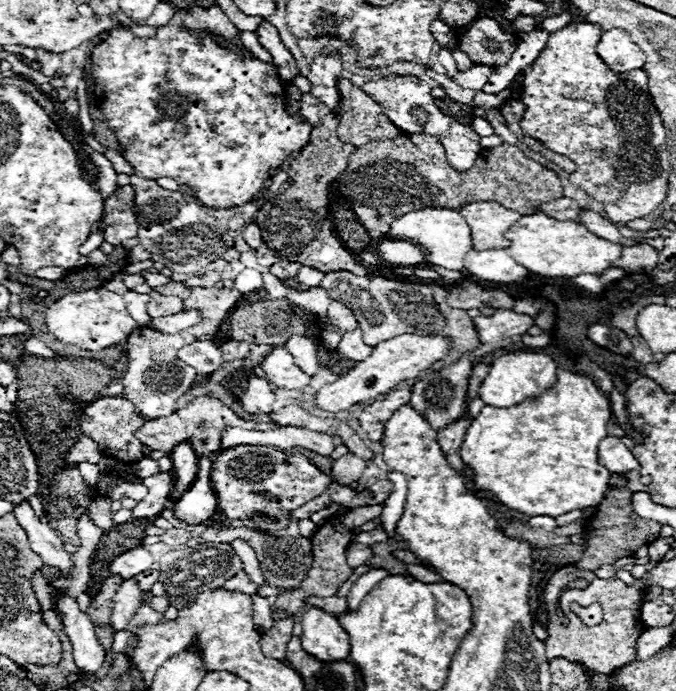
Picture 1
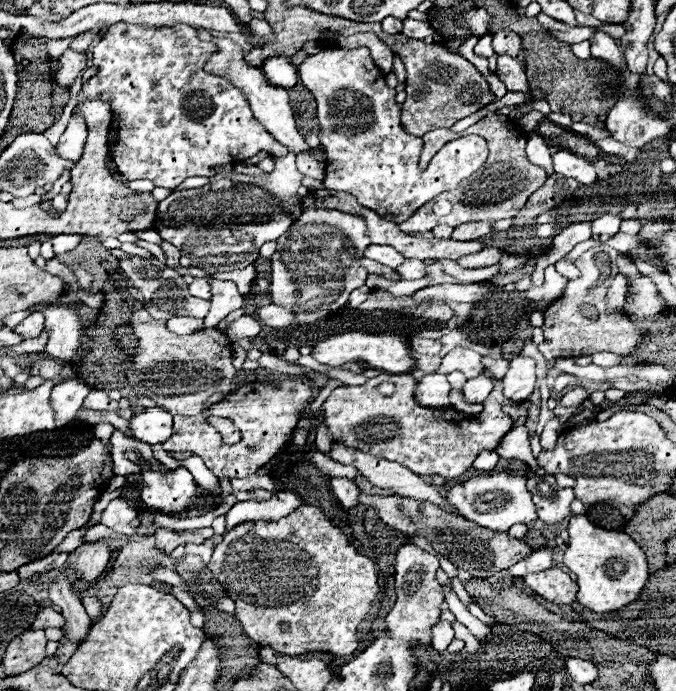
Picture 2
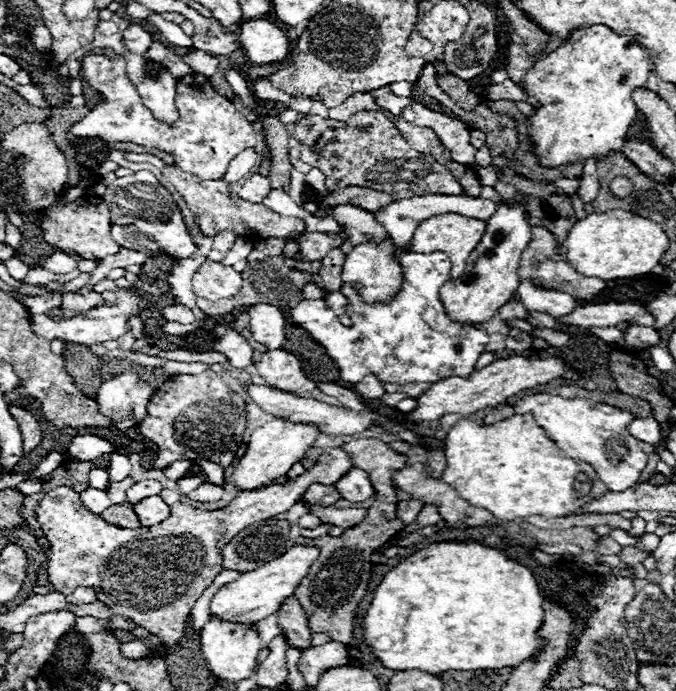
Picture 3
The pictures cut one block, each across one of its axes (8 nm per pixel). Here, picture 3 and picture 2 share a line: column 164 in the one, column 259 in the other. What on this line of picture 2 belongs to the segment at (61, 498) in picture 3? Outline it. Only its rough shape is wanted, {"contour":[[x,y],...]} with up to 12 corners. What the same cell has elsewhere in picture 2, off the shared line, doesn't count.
{"contour":[[320,508],[242,522],[208,570],[260,646],[358,648],[376,564]]}

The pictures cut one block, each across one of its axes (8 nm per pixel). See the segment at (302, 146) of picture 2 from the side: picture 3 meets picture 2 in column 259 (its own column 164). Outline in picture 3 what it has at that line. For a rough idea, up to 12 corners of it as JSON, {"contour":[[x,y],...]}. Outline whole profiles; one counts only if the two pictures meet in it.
{"contour":[[150,66],[138,86],[142,104],[172,124],[176,80],[162,66]]}

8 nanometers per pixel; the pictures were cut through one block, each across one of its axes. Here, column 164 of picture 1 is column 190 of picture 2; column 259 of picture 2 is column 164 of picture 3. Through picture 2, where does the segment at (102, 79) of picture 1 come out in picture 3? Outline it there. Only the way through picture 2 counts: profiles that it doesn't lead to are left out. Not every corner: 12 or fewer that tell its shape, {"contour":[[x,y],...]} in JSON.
{"contour":[[91,53],[102,102],[74,136],[130,142],[220,180],[258,134],[208,78],[182,76],[168,126],[140,102],[126,60]]}

